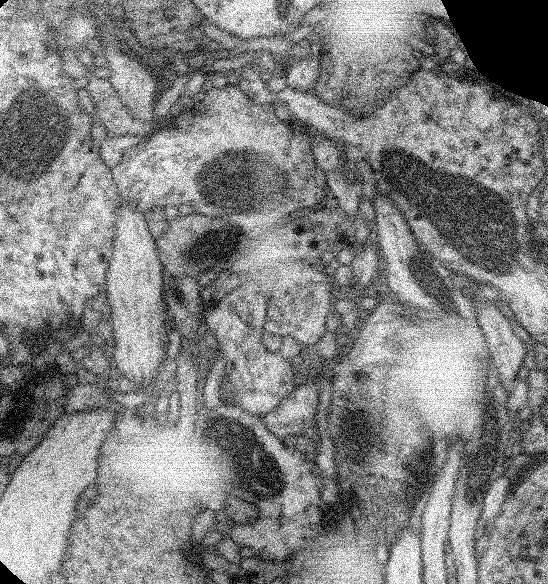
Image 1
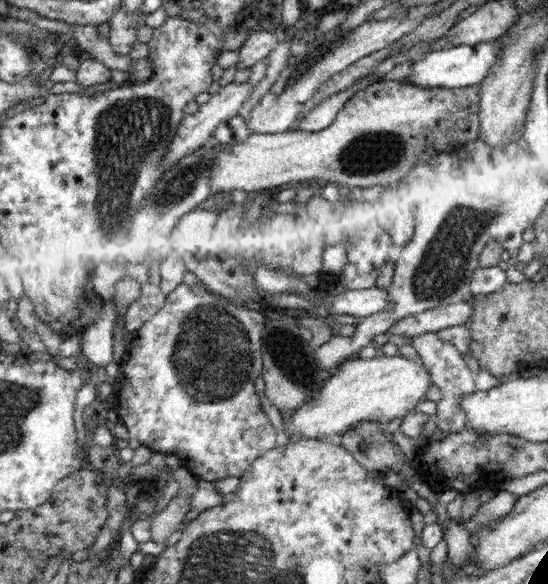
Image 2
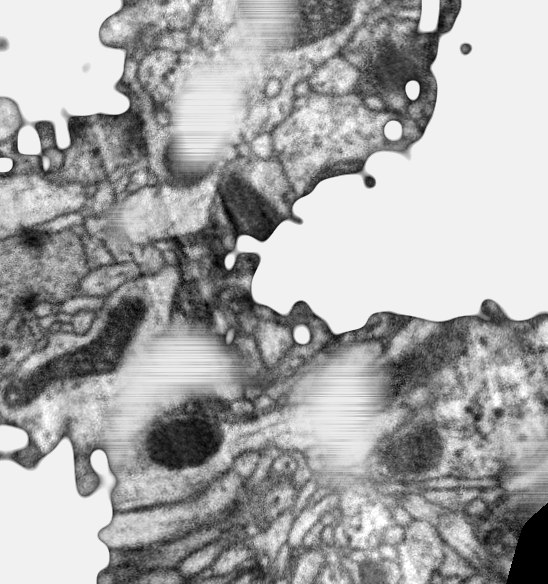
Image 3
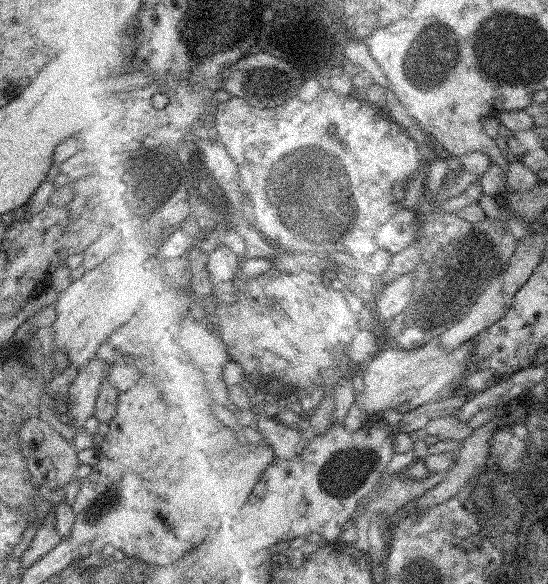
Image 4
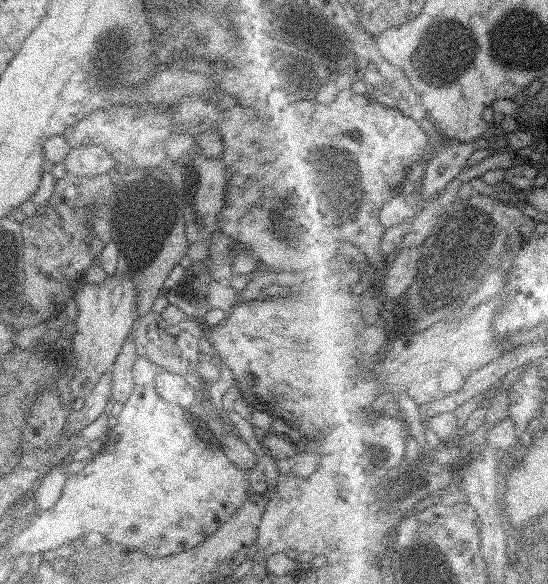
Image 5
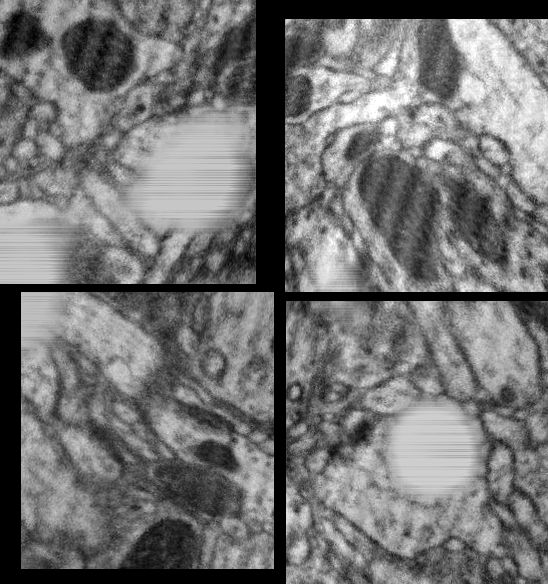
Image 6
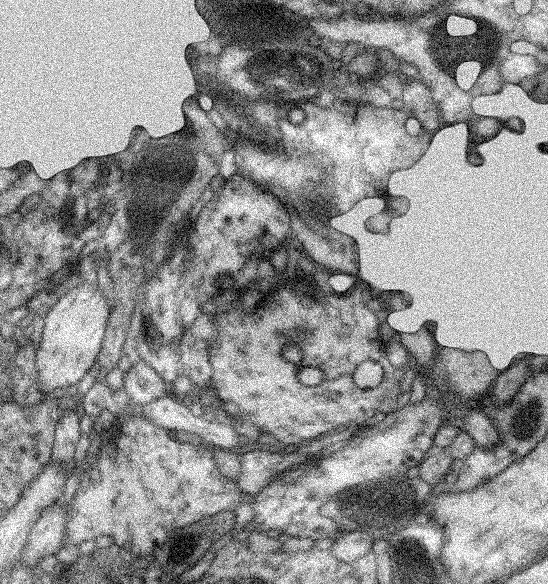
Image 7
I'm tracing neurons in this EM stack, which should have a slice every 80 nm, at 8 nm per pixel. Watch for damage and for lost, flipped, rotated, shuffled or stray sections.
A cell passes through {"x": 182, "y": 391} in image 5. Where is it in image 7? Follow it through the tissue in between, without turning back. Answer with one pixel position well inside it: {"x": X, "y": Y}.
{"x": 142, "y": 384}

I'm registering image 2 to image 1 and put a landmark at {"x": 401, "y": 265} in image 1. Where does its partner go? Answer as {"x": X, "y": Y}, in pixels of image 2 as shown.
{"x": 196, "y": 191}

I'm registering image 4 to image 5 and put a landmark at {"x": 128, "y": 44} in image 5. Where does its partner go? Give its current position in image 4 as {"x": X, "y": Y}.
{"x": 134, "y": 39}

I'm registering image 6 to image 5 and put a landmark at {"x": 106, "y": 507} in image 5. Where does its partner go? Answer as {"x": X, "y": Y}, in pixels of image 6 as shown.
{"x": 449, "y": 511}

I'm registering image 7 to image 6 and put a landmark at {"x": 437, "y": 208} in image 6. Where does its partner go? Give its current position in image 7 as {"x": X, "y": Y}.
{"x": 119, "y": 189}

